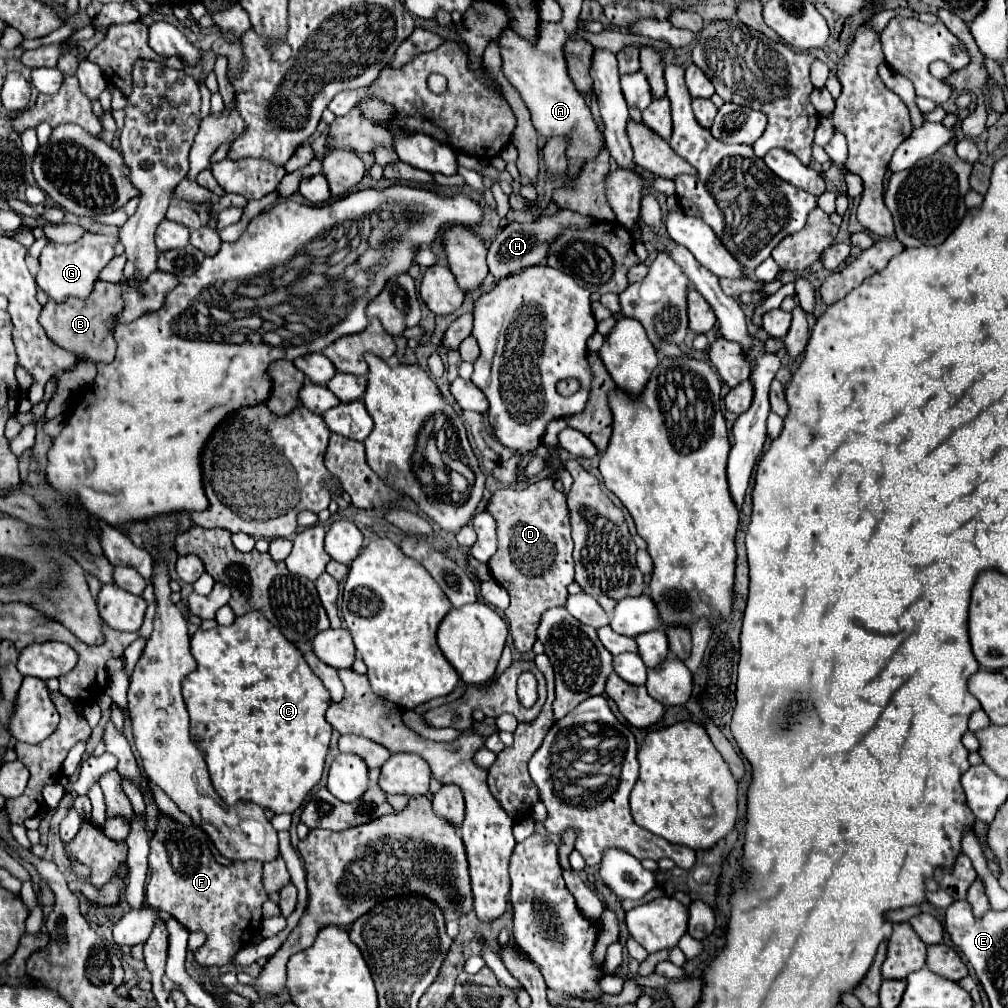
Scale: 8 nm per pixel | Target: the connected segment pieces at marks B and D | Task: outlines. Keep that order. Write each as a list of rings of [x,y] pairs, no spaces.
[[[95,282],[95,290],[85,298],[67,298],[67,302],[49,300],[39,316],[39,324],[45,328],[47,336],[63,346],[79,354],[83,360],[97,362],[111,362],[115,358],[115,340],[113,340],[113,316],[123,308],[121,286],[111,282]]]
[[[553,478],[537,480],[535,484],[523,490],[503,488],[497,490],[487,502],[487,512],[497,522],[497,552],[487,562],[491,576],[509,592],[511,604],[505,610],[509,618],[509,634],[513,638],[513,646],[517,652],[529,652],[535,642],[535,630],[539,626],[541,614],[549,608],[563,606],[567,600],[567,586],[573,582],[573,540],[571,540],[571,524],[569,510],[565,502],[565,494],[555,490]]]

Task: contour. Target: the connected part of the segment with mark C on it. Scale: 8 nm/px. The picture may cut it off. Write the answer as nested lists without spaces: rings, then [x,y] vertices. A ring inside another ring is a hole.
[[[251,612],[245,616],[235,618],[235,622],[231,626],[217,626],[213,630],[197,630],[191,638],[191,654],[197,660],[197,670],[191,672],[185,680],[183,680],[183,700],[191,718],[191,732],[195,736],[195,740],[199,742],[199,746],[205,750],[205,762],[209,768],[209,776],[213,782],[213,788],[217,790],[217,794],[227,802],[227,804],[235,804],[237,800],[251,800],[259,806],[267,806],[273,812],[281,814],[293,814],[305,800],[305,796],[309,794],[309,790],[321,780],[321,772],[323,772],[323,764],[325,764],[325,756],[329,750],[329,742],[331,742],[331,724],[325,720],[325,712],[331,706],[331,698],[327,694],[327,688],[323,686],[323,682],[319,682],[319,678],[311,672],[311,668],[307,666],[303,654],[295,648],[293,642],[287,642],[287,638],[283,638],[283,634],[279,634],[279,630],[275,630],[275,626],[271,626],[271,622],[267,622],[263,618],[261,612]]]

